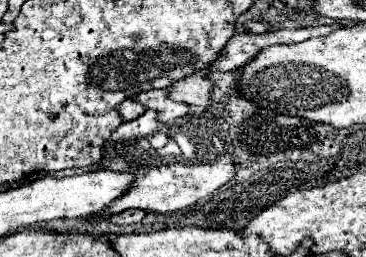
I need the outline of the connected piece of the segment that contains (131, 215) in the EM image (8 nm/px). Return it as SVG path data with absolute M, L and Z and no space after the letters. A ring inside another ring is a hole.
M126 210L126 212L110 216L110 222L114 222L114 224L134 224L134 222L140 222L144 218L144 214L146 214L144 210Z

